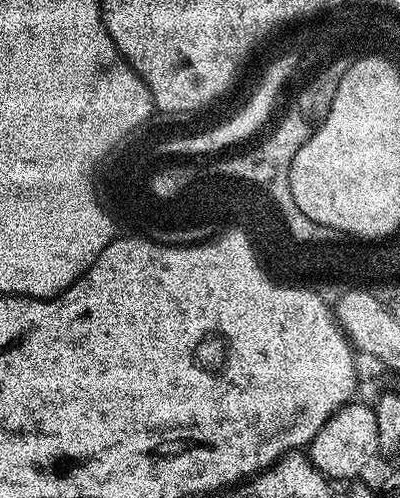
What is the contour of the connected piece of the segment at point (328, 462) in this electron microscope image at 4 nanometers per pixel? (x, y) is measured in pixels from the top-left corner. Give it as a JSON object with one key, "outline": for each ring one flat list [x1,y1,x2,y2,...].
{"outline":[[353,400,343,406,336,414,331,414,306,447,308,459,329,480,344,482,347,478,356,478,380,454,378,444,378,420,374,420,371,405,363,406,359,400]]}

